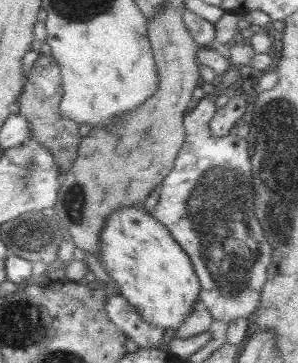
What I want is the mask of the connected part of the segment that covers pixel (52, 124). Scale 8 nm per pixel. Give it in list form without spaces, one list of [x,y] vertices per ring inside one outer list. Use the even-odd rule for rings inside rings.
[[[41,54],[33,63],[31,74],[27,76],[27,82],[20,94],[18,114],[23,115],[28,120],[30,137],[38,140],[45,148],[48,148],[60,170],[66,172],[75,162],[82,137],[79,135],[78,124],[61,114],[59,105],[62,96],[60,66],[51,55]]]

